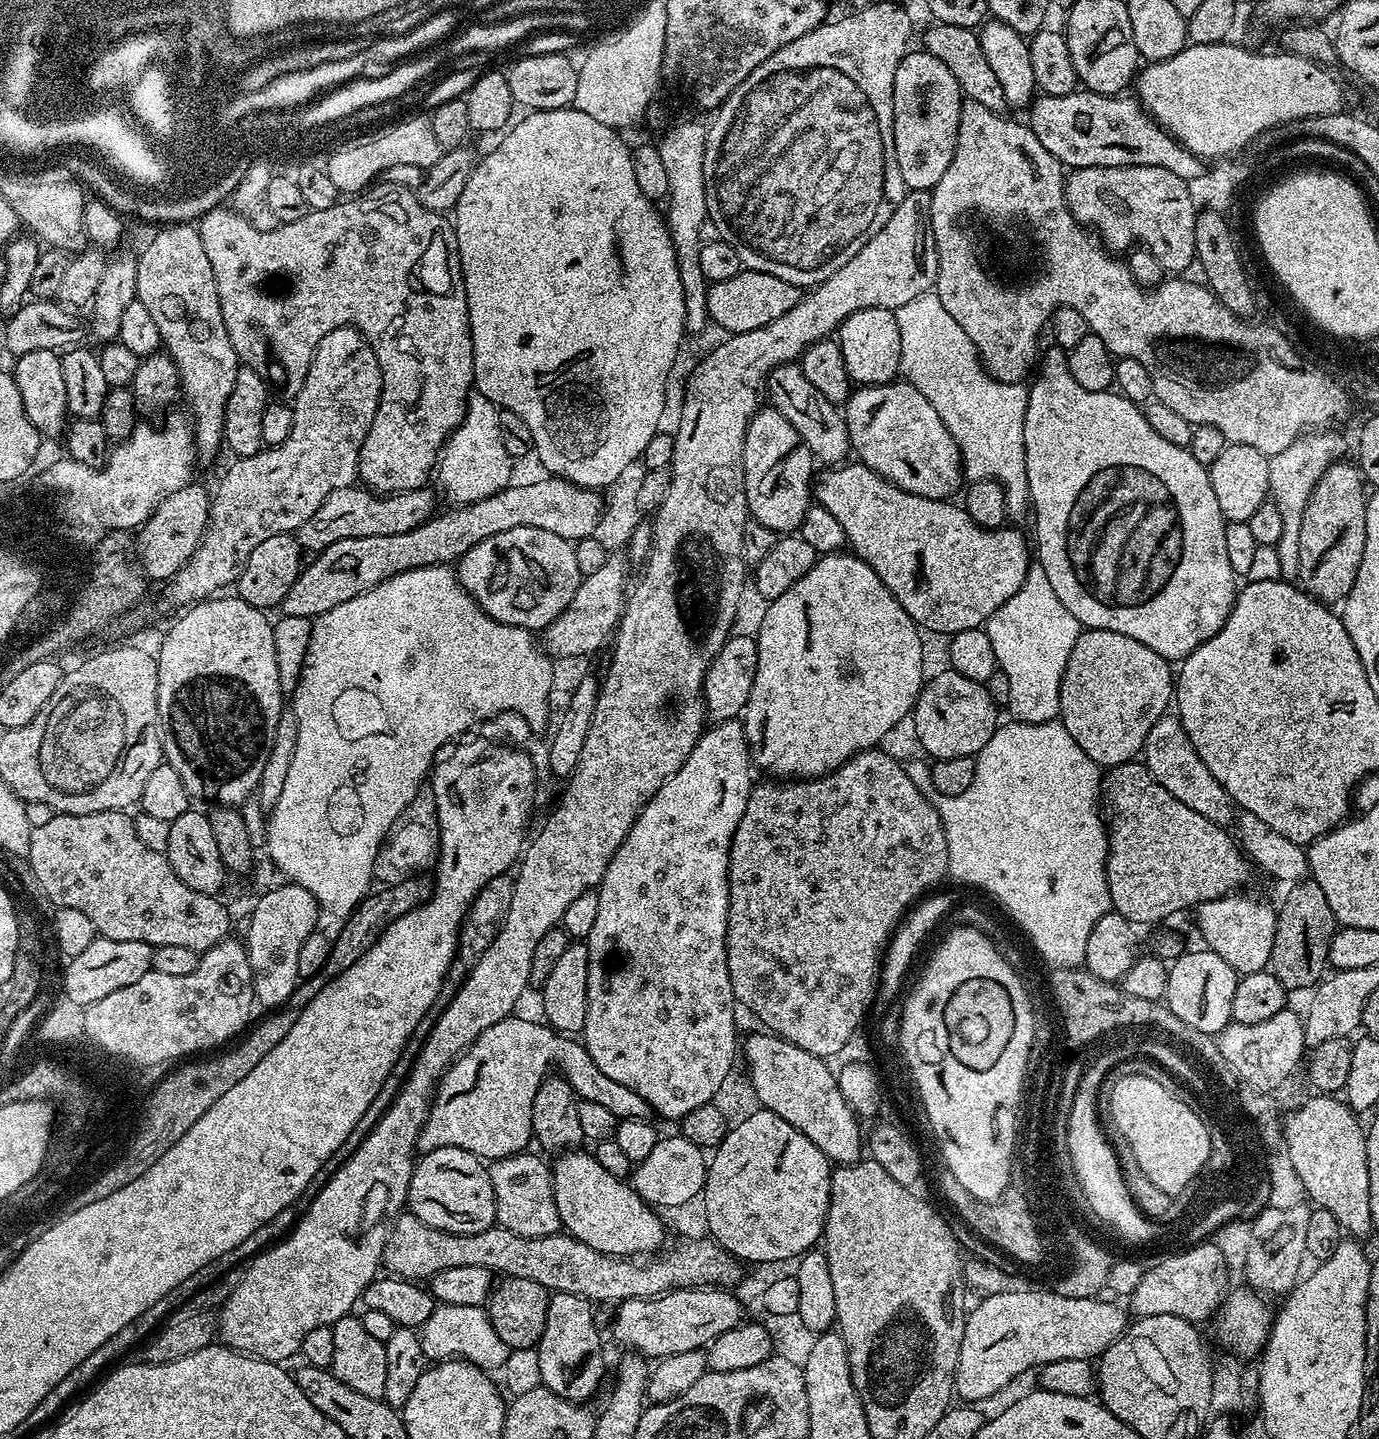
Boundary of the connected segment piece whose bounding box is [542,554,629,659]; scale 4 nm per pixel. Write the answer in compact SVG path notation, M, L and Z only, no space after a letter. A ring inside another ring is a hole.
M609 555L602 570L581 579L570 604L543 631L542 644L547 655L555 659L578 658L596 651L609 641L619 624L621 614L624 613L626 585L629 583L628 568L624 565L625 557L621 556Z

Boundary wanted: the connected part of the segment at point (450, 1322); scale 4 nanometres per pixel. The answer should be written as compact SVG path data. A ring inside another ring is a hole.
M437 1304L436 1309L418 1329L425 1361L465 1360L485 1370L503 1369L509 1349L494 1330L487 1311L481 1306L450 1306Z

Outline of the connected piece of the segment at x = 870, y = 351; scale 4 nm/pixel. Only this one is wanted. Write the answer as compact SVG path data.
M867 308L850 314L840 323L838 343L848 378L853 385L891 384L900 376L902 334L898 334L896 314L890 308Z

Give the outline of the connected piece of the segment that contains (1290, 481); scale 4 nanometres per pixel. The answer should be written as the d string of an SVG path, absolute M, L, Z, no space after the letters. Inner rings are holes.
M1331 432L1305 433L1291 443L1281 454L1269 457L1270 488L1272 502L1278 506L1282 515L1282 538L1276 545L1278 551L1279 575L1292 580L1297 577L1298 568L1298 534L1301 532L1301 514L1308 504L1308 498L1316 487L1321 476L1343 456L1343 440Z

